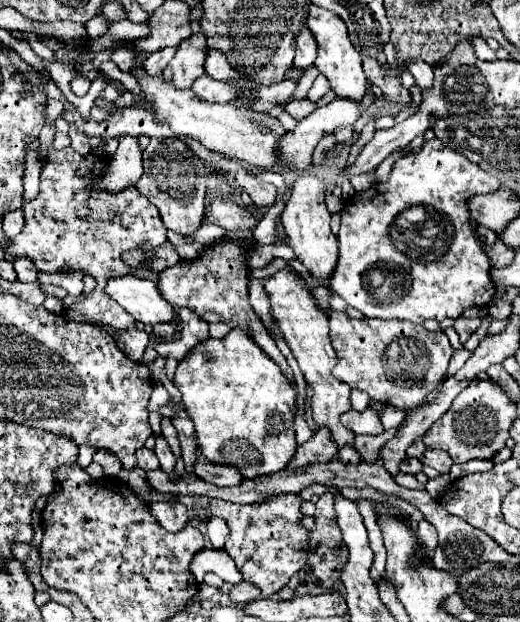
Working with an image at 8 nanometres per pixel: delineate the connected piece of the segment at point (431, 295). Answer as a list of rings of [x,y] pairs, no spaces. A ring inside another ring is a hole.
[[[433,138],[419,150],[399,158],[385,184],[375,184],[369,190],[357,192],[341,210],[339,262],[331,278],[333,292],[363,316],[383,320],[397,318],[413,324],[423,324],[429,318],[459,318],[467,308],[487,306],[495,288],[489,276],[489,258],[471,230],[467,202],[475,194],[489,194],[499,188],[501,182],[497,178],[445,146],[439,138]],[[417,204],[427,204],[427,208],[451,220],[453,232],[439,234],[443,238],[437,240],[407,240],[405,236],[397,236],[401,232],[393,226],[395,216]],[[393,272],[403,276],[403,282],[397,288],[391,280]]]

